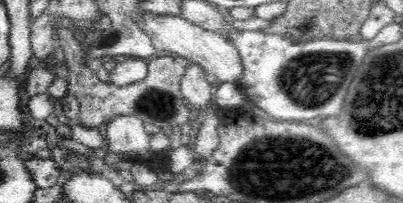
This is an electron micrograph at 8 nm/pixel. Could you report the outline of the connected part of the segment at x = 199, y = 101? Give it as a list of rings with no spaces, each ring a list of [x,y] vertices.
[[[191,63],[181,80],[182,96],[187,98],[193,106],[202,110],[203,106],[207,106],[213,100],[213,91],[214,84],[204,68],[197,63]]]

